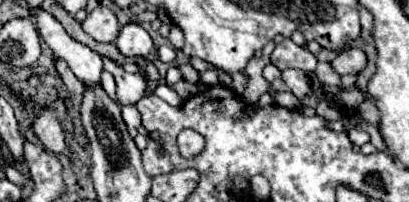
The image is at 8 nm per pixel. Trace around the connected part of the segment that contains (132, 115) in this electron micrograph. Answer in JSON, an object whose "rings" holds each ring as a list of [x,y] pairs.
{"rings":[[[125,106],[125,108],[123,108],[123,120],[125,120],[125,124],[127,124],[127,130],[129,130],[131,138],[135,138],[135,136],[137,136],[137,134],[135,134],[135,128],[141,126],[141,112],[137,112],[135,106]]]}

